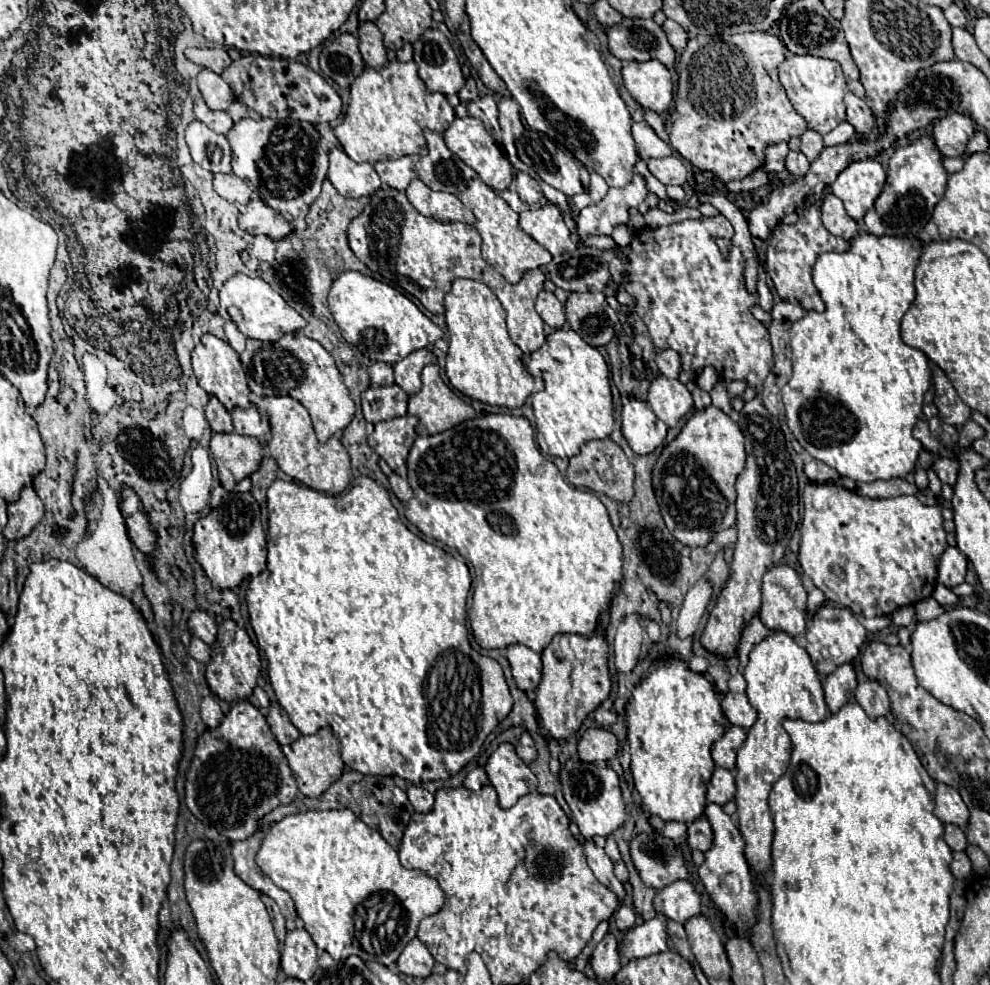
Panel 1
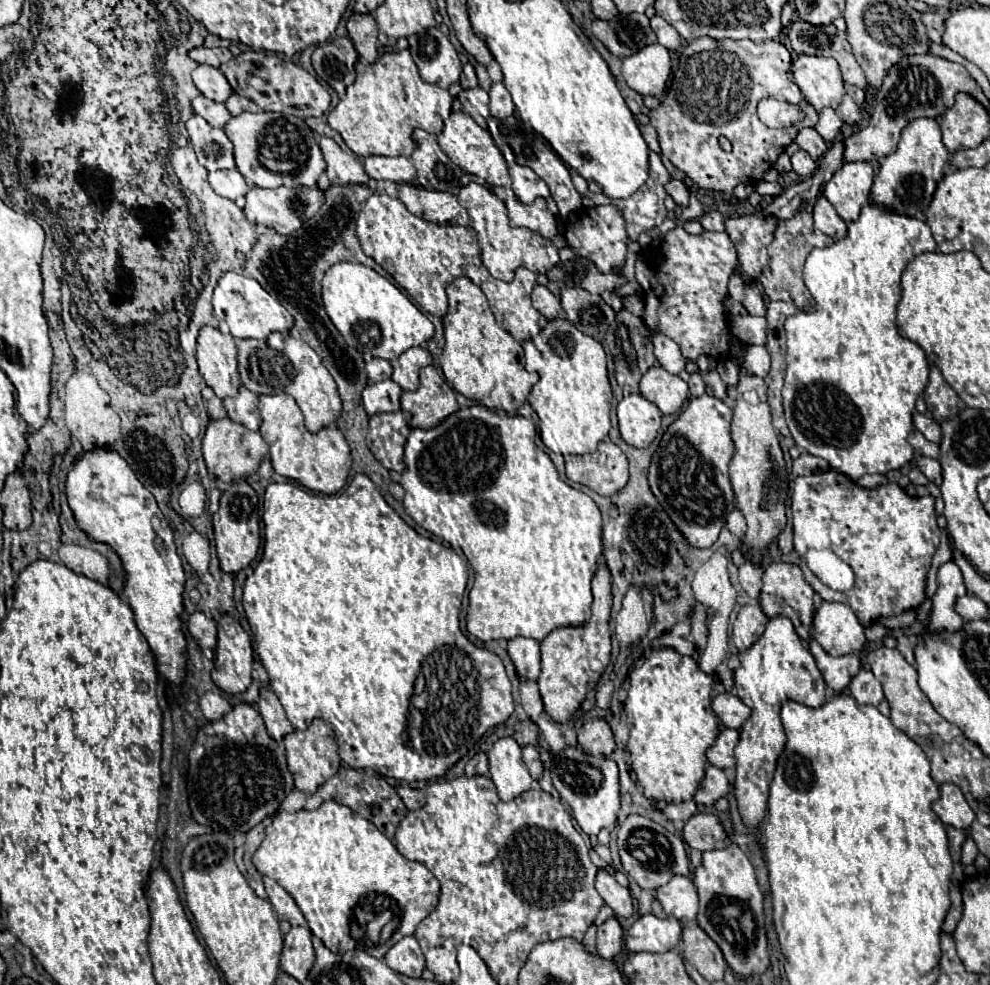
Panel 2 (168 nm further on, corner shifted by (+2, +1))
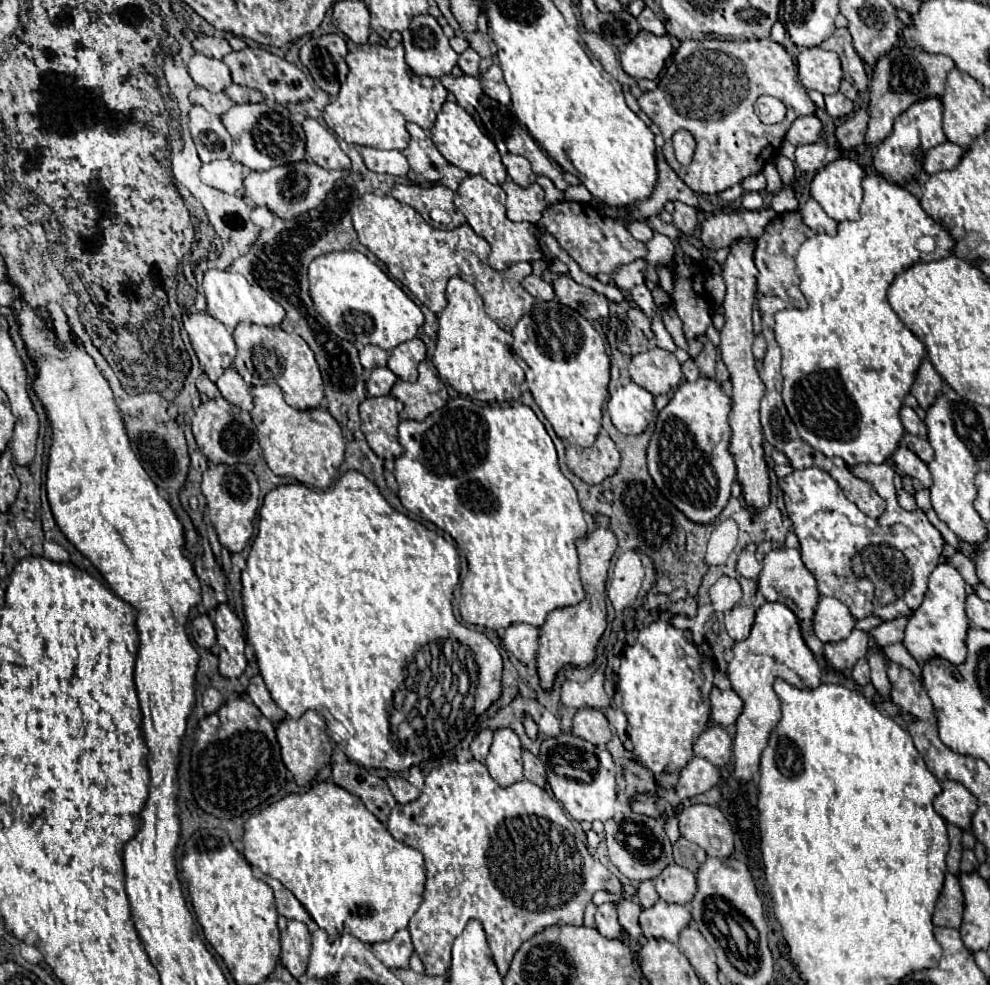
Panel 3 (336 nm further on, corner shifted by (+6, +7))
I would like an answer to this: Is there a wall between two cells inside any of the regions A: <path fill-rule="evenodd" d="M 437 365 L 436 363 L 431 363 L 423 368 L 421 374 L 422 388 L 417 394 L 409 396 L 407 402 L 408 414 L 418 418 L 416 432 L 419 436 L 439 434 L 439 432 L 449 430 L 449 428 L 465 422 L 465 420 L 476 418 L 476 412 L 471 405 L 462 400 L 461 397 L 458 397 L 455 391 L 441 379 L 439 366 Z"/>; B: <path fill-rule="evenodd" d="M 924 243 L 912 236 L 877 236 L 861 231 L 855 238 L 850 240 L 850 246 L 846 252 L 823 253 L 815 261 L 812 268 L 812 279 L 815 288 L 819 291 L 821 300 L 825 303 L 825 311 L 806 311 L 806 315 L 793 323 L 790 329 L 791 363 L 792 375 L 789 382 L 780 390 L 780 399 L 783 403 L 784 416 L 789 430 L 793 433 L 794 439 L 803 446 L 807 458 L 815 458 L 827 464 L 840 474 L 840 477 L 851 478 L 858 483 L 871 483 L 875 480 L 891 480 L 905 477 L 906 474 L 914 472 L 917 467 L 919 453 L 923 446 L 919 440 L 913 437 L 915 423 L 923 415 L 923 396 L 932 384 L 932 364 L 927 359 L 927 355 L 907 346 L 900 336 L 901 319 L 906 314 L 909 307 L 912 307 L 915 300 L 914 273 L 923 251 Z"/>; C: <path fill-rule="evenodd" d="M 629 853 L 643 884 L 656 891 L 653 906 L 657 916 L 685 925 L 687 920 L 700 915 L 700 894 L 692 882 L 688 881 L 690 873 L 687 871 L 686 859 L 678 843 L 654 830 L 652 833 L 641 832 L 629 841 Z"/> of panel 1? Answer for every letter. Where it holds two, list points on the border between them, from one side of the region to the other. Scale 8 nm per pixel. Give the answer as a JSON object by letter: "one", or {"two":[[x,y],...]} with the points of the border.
{"A":"one","B":"one","C":{"two":[[687,879],[677,879],[656,891]]}}

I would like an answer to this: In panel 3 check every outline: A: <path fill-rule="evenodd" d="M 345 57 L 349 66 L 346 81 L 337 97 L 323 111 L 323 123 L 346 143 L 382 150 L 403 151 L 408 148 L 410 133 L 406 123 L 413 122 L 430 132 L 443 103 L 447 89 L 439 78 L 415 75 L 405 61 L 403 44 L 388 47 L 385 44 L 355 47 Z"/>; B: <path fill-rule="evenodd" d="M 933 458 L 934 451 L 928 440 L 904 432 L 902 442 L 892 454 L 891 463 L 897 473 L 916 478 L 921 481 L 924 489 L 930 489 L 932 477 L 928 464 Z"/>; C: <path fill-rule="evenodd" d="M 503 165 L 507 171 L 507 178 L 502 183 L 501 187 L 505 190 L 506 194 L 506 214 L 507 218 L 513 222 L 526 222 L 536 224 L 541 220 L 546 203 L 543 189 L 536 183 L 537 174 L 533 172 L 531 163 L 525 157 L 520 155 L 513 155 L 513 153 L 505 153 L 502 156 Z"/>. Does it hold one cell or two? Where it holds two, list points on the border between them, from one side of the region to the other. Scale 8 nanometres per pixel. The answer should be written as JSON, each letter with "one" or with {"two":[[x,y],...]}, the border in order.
{"A":"one","B":{"two":[[901,443],[904,443],[927,464]]},"C":{"two":[[508,175],[519,186],[524,187],[532,182],[535,183]]}}

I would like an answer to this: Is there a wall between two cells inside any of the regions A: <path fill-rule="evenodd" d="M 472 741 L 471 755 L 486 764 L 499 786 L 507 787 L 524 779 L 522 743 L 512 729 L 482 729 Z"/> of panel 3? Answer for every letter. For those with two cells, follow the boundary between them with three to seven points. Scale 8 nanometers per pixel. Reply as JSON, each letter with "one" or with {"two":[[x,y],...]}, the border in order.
{"A":{"two":[[494,731],[485,758],[486,763]]}}

